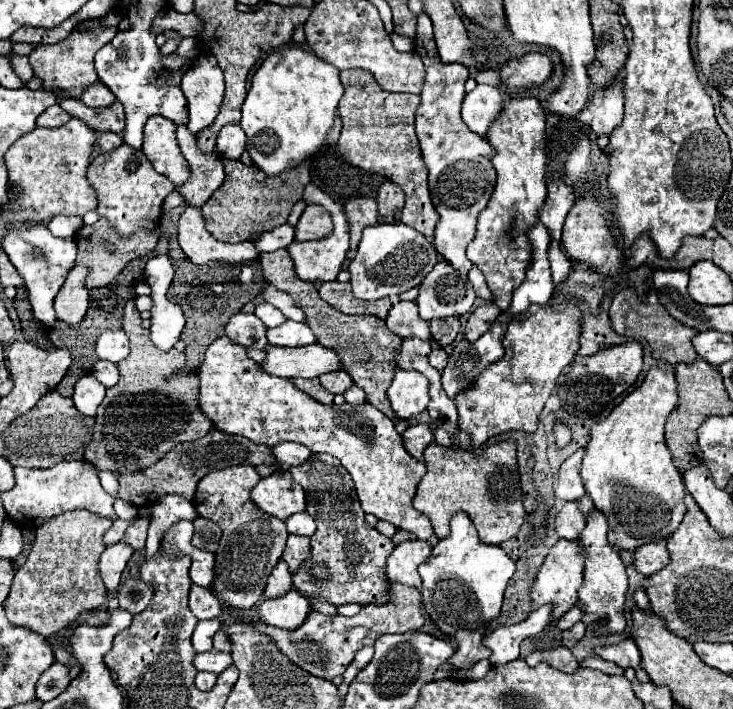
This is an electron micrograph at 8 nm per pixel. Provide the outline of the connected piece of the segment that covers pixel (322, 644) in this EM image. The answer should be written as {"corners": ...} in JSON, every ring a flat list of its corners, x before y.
{"corners":[[393,585,391,587,391,601,387,605,365,605,355,617,329,617,317,611,311,611,305,623,299,629,287,631,277,629,273,625,263,625,263,621,255,623,255,629,271,637,271,641,293,661,297,667,305,669,307,673,321,677,321,679,333,679,337,675,343,675,349,663,353,661,355,653,363,649,365,645,373,645,377,637,385,633,407,633,415,631,423,625,421,615,421,593,415,587,405,585]]}

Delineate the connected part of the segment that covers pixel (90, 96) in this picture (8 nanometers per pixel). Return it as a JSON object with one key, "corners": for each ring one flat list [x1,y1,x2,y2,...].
{"corners":[[95,83,83,93,81,101,87,107,107,107,107,105,113,105,115,97,113,97,113,93,109,93,109,89,105,89,103,83]]}

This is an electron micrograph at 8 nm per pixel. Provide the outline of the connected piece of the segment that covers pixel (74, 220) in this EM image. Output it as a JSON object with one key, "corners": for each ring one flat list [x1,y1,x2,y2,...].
{"corners":[[57,215,47,223,49,231,57,237,73,237,81,229,81,225,83,225,81,217,65,217,65,215]]}

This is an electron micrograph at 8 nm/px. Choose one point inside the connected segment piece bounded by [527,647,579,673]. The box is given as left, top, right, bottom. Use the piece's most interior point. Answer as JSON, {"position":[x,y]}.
{"position":[562,659]}

